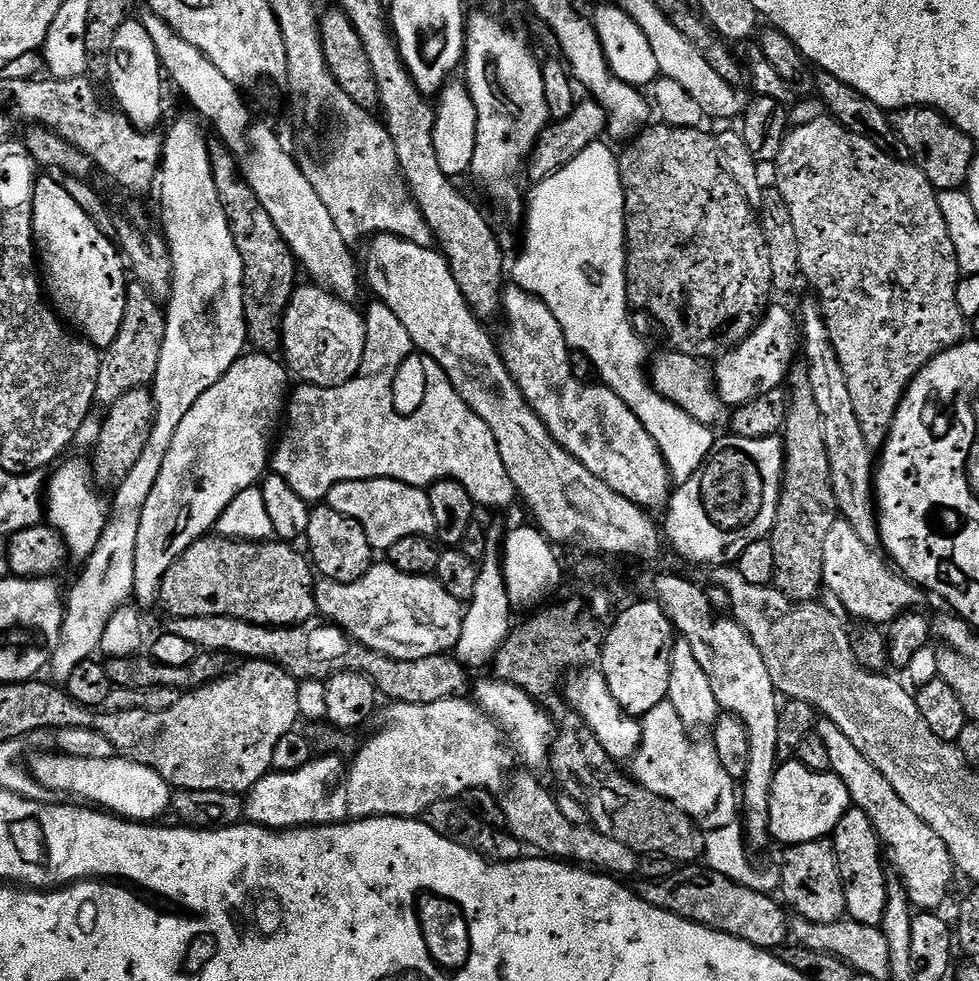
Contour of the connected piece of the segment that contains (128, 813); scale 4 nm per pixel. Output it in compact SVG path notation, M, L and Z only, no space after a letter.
M51 751L38 753L30 763L32 777L43 786L45 793L65 792L68 795L65 797L107 810L121 820L156 822L159 816L169 815L174 789L166 782L166 778L148 766L123 758L98 760L65 756L59 751Z

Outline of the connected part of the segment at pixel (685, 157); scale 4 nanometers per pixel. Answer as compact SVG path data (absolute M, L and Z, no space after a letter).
M663 122L653 123L644 129L635 140L627 145L628 148L618 156L620 165L620 181L624 191L624 238L628 261L626 262L626 282L628 283L628 303L633 309L640 312L649 312L654 319L660 323L662 331L668 335L668 340L675 351L694 356L697 358L708 358L704 356L719 357L730 348L736 348L755 330L758 317L769 307L768 295L773 295L772 275L770 274L770 254L766 246L766 238L760 230L760 221L754 206L742 194L738 182L722 170L718 162L718 150L713 133L704 132L703 127L698 128L675 128Z

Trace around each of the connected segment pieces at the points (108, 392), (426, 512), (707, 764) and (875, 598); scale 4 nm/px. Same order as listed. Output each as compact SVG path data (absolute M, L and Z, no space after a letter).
M135 282L129 283L126 294L126 314L119 326L118 338L114 338L112 345L100 357L95 398L97 405L111 406L122 398L122 394L148 388L155 381L158 358L162 358L166 314L161 303L153 299L144 286Z
M390 478L338 482L328 491L326 504L327 507L338 510L338 514L354 518L354 522L358 522L358 526L366 530L366 538L376 550L387 550L390 546L394 546L394 542L402 542L402 538L411 536L432 538L436 534L434 510L430 510L427 491L410 486L406 482Z
M668 699L663 700L658 706L654 706L654 710L647 712L642 717L642 723L644 729L642 730L642 742L640 743L640 749L636 752L636 755L632 757L630 761L630 775L636 783L640 784L646 790L650 790L654 794L658 794L662 798L666 798L670 802L674 802L674 806L678 806L678 810L682 810L687 814L691 820L693 820L698 828L704 829L705 833L713 832L714 830L722 830L722 826L730 826L737 823L738 820L738 784L733 780L730 774L726 774L726 770L722 770L722 762L718 762L716 757L716 751L712 749L711 743L704 742L704 744L695 744L691 740L689 729L685 728L682 718L678 718L678 710L674 710L674 706Z
M838 518L826 534L826 546L822 550L824 588L838 594L838 604L845 607L849 617L857 616L857 621L887 626L901 612L919 609L922 592L915 584L905 580L903 575L893 571L878 555L875 549L868 548L866 542L858 538L858 534L854 534L850 522Z

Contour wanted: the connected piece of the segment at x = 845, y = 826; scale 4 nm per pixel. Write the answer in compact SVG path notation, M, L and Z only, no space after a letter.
M858 807L849 808L830 839L836 851L838 870L846 894L847 919L862 922L862 926L880 928L886 913L887 884L890 878L887 873L884 874L886 856L870 818L866 818L866 814Z

